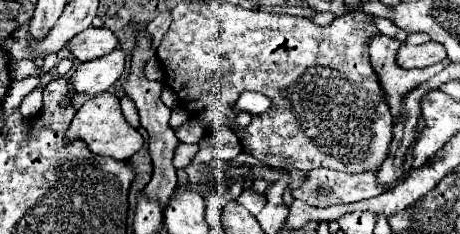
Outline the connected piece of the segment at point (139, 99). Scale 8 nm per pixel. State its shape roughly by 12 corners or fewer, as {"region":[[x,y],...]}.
{"region":[[137,35],[123,93],[149,131],[153,177],[147,199],[165,207],[177,187],[173,151],[179,139],[163,85],[143,77],[149,35]]}

